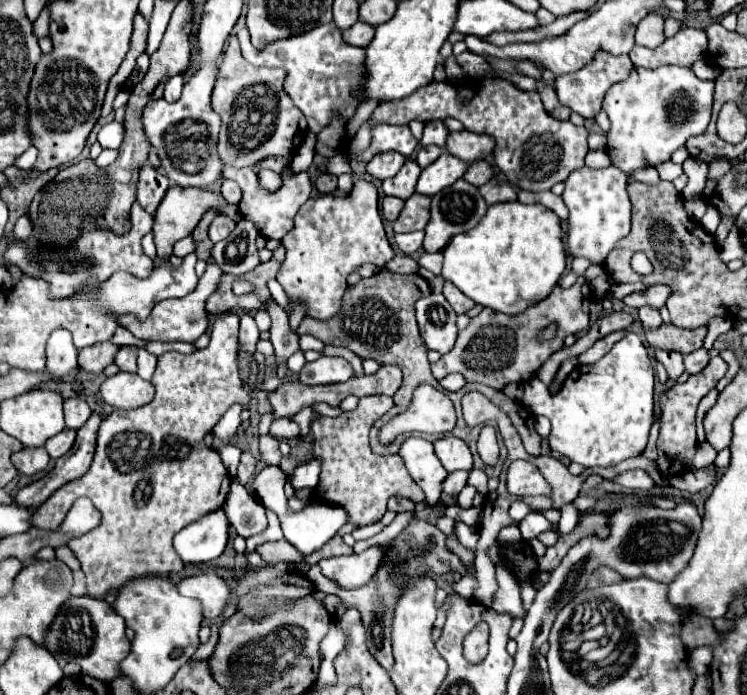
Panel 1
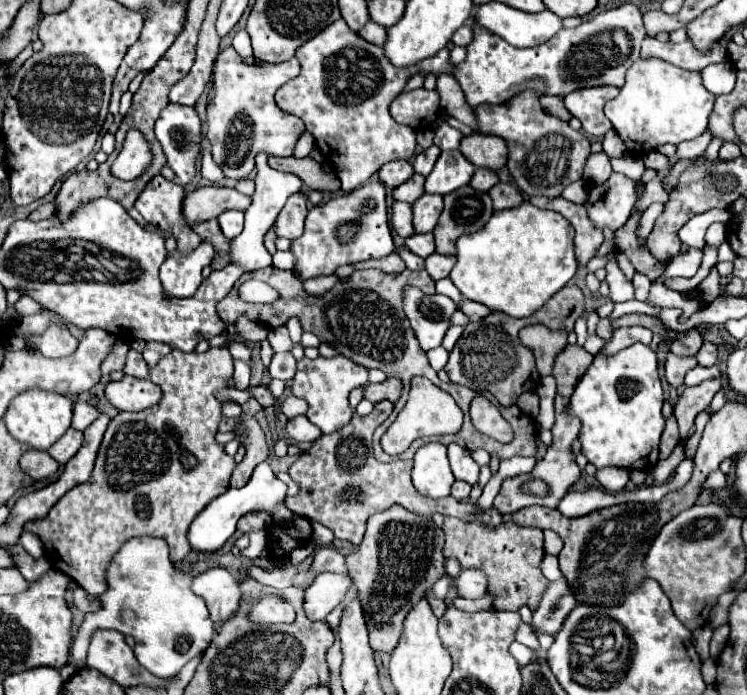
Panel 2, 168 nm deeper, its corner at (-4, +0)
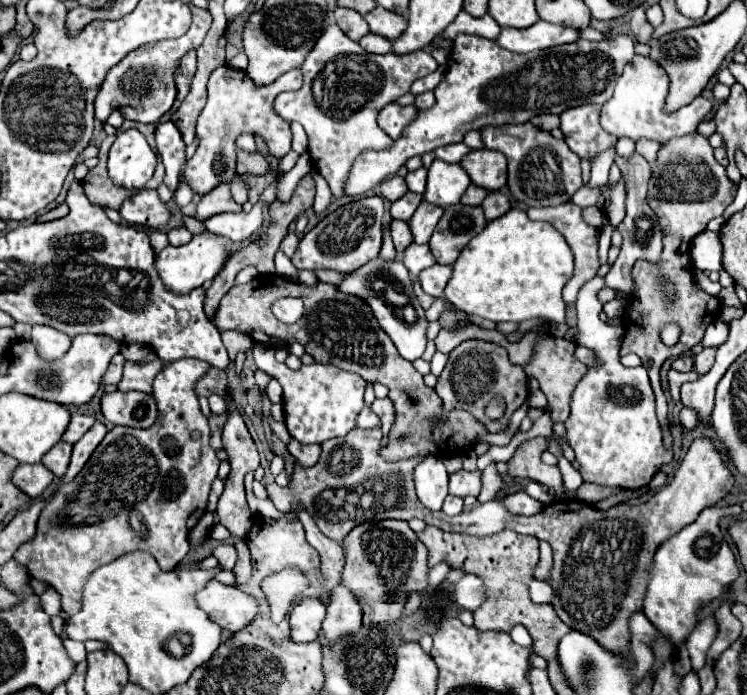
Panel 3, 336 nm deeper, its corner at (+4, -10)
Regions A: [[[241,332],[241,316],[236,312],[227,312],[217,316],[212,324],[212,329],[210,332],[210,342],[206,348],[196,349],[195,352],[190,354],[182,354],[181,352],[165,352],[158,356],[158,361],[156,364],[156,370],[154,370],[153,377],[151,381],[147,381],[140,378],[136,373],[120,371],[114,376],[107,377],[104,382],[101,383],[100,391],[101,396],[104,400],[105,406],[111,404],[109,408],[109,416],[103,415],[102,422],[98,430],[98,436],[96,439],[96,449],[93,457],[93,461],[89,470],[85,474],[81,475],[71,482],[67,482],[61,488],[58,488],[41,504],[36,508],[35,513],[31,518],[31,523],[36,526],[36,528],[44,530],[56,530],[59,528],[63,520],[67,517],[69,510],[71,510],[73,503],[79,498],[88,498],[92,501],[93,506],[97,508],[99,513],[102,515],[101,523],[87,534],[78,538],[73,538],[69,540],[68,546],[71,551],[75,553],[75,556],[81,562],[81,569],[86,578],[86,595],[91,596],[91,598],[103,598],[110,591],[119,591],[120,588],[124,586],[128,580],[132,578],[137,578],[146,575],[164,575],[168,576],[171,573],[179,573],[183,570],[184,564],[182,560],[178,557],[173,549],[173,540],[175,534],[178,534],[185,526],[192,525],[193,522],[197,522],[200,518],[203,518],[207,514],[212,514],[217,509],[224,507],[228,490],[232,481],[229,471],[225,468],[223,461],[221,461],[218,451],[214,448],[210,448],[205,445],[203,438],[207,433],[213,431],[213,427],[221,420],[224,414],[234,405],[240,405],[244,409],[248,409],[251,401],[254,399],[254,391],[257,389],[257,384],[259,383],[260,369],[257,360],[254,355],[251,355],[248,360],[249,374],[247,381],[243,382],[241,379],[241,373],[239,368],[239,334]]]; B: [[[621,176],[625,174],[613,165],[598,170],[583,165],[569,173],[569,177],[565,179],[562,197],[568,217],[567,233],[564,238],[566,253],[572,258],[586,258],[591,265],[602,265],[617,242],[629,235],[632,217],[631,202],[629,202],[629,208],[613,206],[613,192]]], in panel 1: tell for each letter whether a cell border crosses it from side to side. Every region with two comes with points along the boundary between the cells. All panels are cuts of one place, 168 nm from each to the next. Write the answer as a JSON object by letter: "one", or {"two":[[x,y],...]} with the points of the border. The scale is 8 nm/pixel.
{"A":{"two":[[151,381],[154,393],[149,401],[131,410],[122,408],[111,409]]},"B":"one"}

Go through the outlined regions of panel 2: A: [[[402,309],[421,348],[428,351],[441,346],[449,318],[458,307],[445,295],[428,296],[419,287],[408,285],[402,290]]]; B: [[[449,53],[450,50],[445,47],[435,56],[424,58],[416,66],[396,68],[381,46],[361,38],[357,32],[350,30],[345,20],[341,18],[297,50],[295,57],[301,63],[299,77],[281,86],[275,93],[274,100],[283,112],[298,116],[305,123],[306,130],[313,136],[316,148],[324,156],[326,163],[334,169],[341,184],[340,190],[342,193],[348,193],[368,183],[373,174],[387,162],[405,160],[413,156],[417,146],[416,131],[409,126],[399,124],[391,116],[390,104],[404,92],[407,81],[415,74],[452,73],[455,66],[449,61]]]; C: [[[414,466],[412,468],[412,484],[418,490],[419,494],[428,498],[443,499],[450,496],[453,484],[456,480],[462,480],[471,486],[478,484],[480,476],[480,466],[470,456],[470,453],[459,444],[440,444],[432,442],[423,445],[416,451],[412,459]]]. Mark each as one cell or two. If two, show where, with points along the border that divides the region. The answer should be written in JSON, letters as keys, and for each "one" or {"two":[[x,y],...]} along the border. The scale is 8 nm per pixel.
{"A":"one","B":"one","C":{"two":[[448,446],[447,459],[452,475],[456,479]]}}

